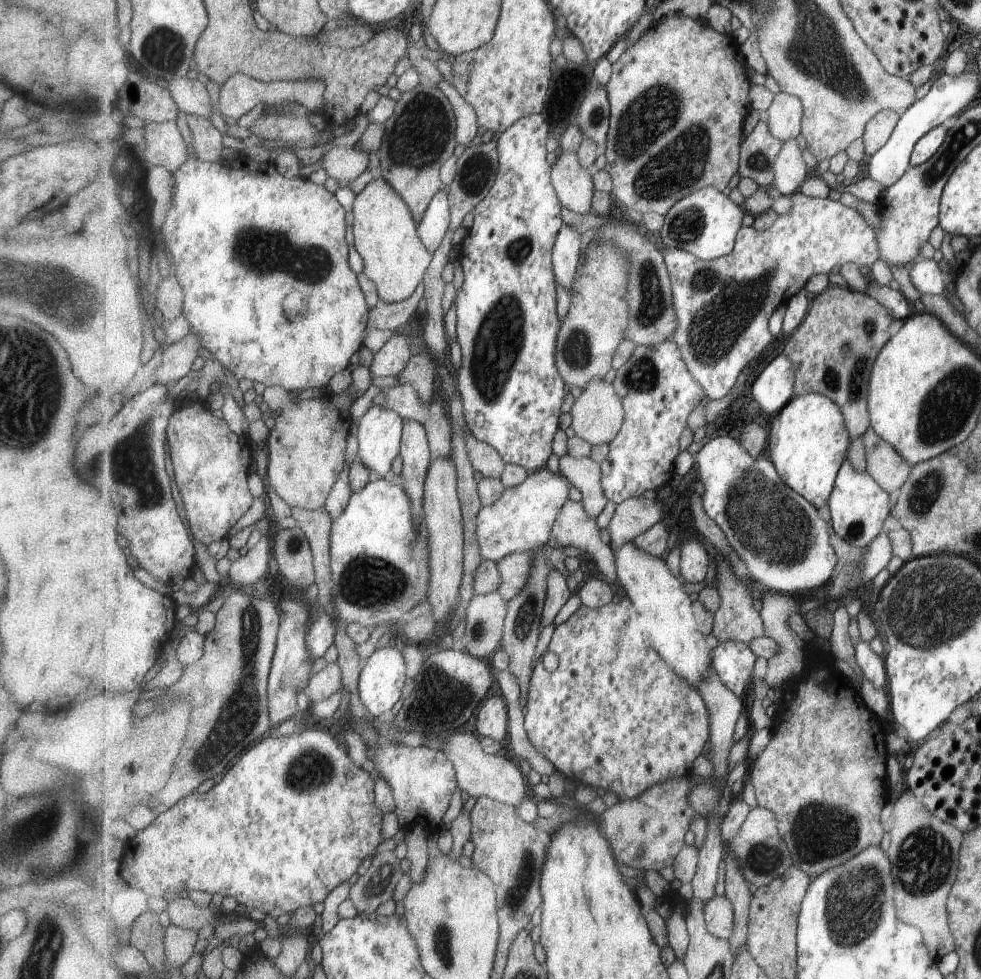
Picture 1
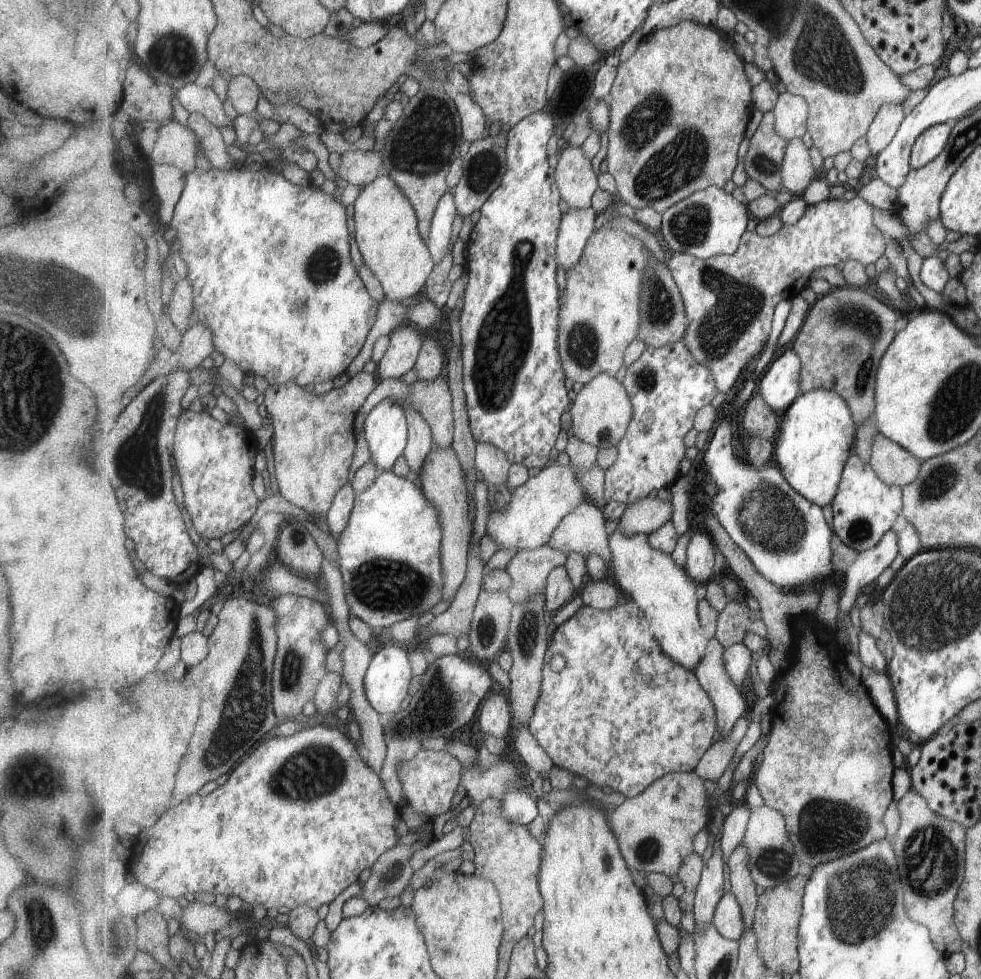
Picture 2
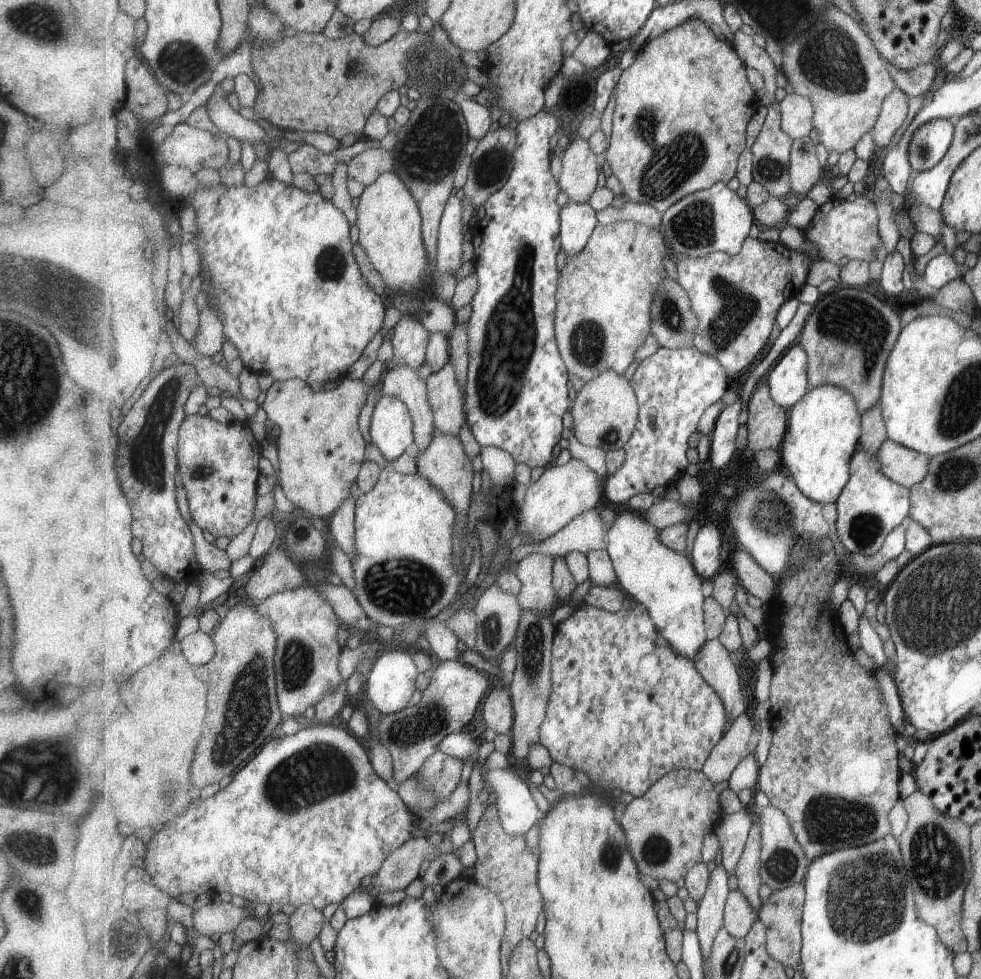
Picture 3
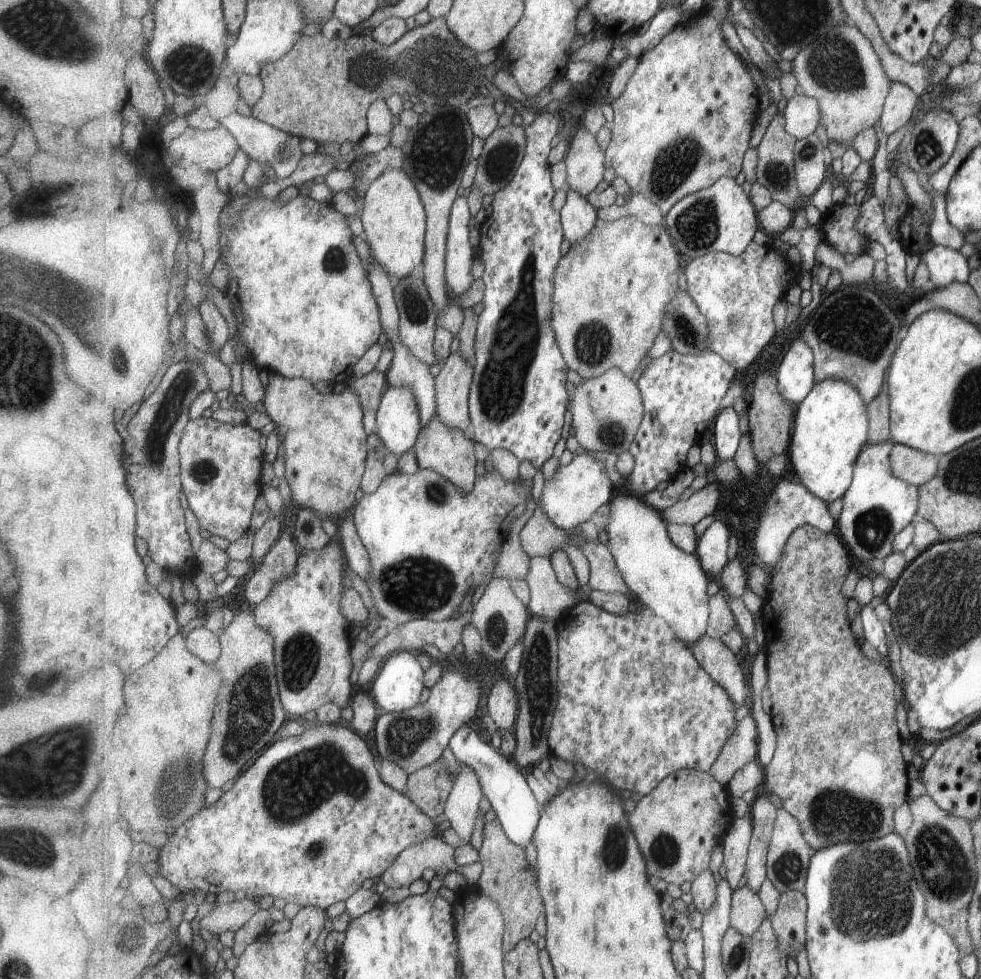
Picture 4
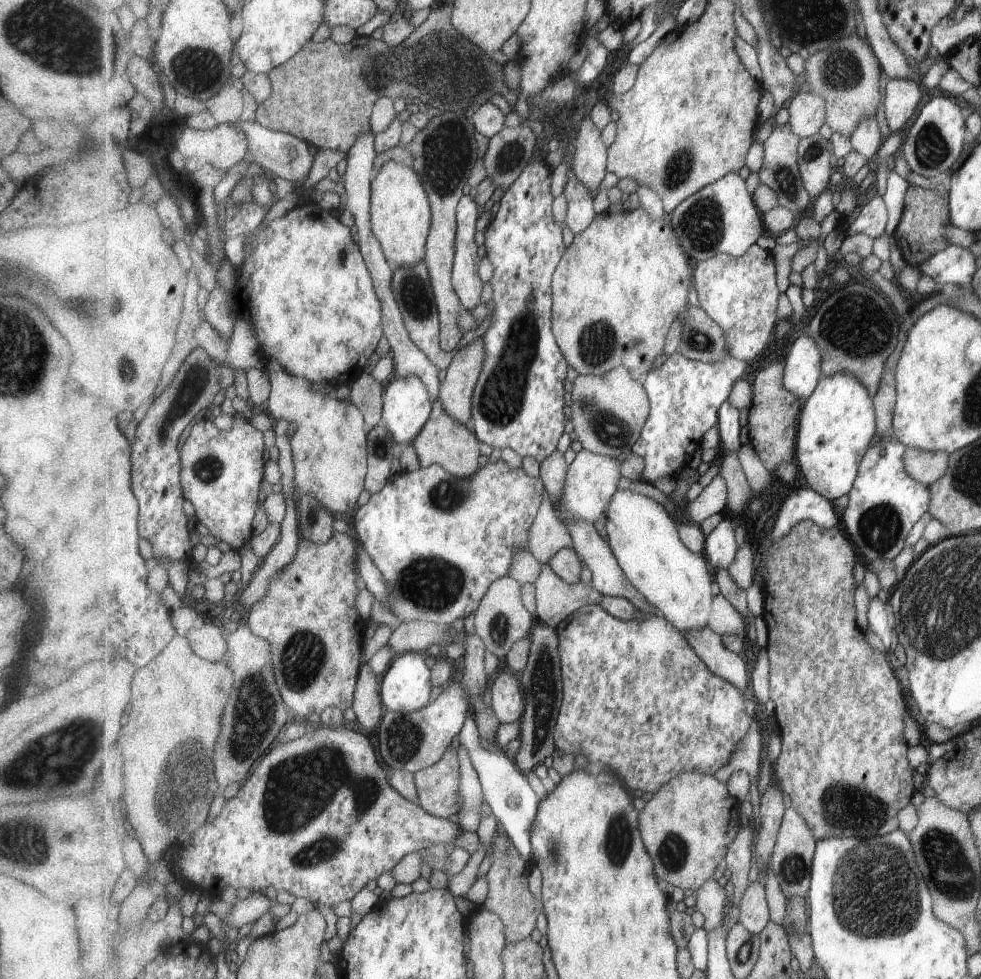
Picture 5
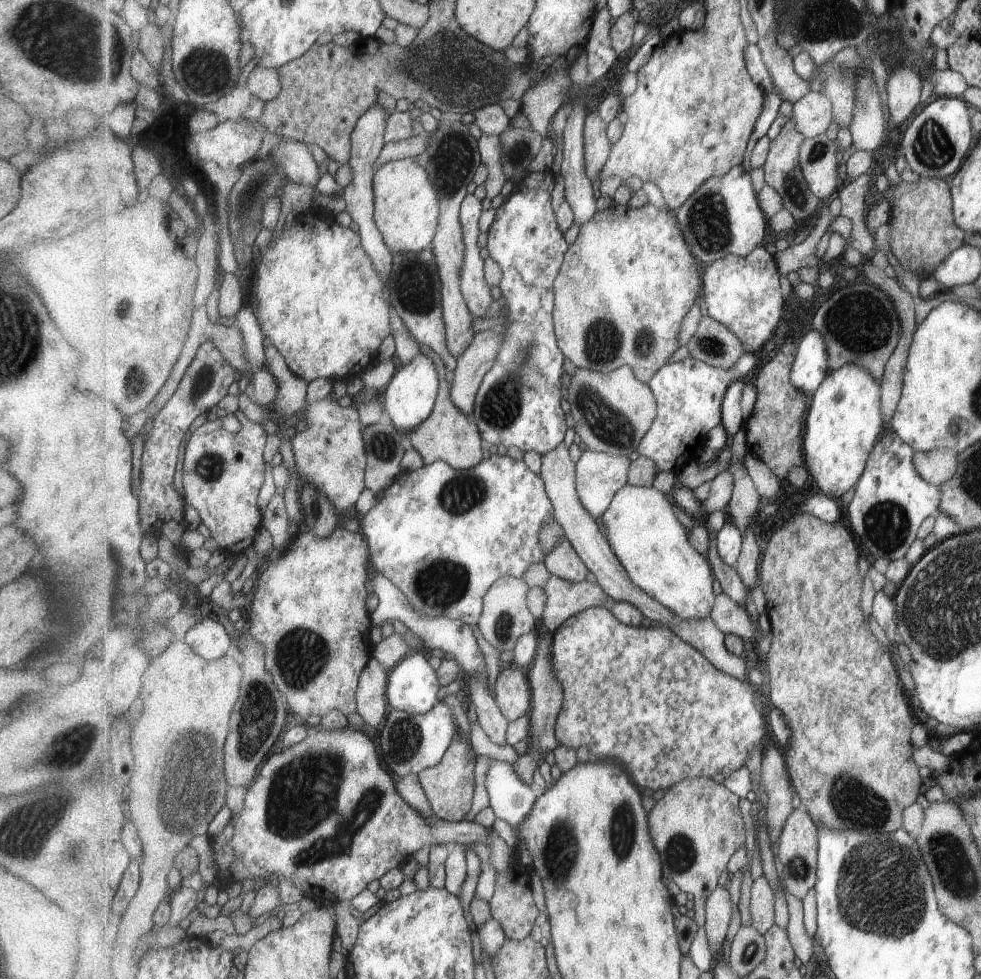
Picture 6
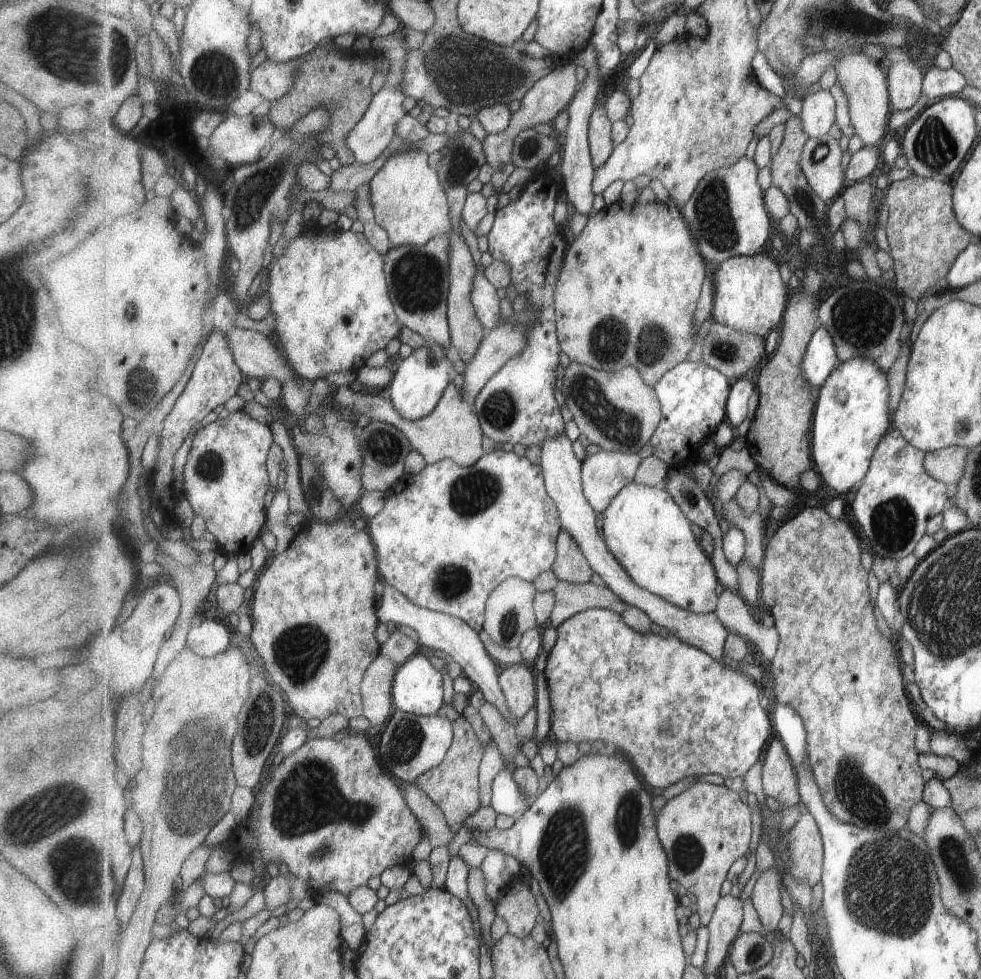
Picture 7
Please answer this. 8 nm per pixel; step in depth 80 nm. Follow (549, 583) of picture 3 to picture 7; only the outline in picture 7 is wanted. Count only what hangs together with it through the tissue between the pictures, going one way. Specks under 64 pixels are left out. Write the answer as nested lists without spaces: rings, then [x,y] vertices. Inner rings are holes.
[[[559,581],[553,592],[556,594],[556,608],[551,612],[548,626],[556,629],[568,618],[587,609],[609,609],[623,614],[630,607],[630,604],[615,594],[607,584]]]

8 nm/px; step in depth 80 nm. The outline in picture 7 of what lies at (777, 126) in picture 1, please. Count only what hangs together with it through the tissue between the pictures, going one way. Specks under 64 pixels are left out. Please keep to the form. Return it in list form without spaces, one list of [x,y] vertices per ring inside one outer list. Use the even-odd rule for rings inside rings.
[[[829,89],[807,95],[802,100],[800,117],[803,119],[804,132],[811,137],[820,137],[830,132],[835,124],[837,102]]]

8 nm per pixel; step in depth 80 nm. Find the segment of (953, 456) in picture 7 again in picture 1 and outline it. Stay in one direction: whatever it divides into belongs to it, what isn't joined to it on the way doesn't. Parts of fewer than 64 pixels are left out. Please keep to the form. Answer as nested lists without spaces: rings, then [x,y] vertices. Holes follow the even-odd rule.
[[[871,427],[865,431],[868,470],[873,478],[889,492],[901,488],[908,480],[912,466],[906,458]]]

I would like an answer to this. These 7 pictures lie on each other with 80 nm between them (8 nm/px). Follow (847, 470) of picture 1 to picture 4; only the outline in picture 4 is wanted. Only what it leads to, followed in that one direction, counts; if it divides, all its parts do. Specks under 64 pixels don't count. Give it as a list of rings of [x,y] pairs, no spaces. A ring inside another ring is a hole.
[[[890,438],[888,441],[876,445],[871,444],[864,448],[855,465],[852,485],[843,496],[843,508],[837,521],[837,532],[856,561],[887,558],[889,554],[894,552],[893,541],[895,537],[905,528],[906,524],[913,521],[913,516],[916,514],[918,488],[899,478],[892,469],[890,454],[896,443],[893,438]]]

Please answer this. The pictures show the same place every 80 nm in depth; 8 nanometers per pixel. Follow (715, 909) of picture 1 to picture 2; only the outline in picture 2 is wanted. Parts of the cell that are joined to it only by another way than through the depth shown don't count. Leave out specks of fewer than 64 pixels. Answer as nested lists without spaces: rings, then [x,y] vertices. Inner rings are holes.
[[[727,891],[718,903],[713,924],[725,938],[739,941],[744,935],[744,914],[741,903],[733,891]]]

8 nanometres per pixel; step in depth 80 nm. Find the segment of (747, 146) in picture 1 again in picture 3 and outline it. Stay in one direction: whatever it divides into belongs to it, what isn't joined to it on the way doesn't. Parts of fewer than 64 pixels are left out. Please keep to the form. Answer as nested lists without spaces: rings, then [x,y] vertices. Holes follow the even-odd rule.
[[[775,101],[764,109],[767,111],[767,114],[764,114],[766,121],[760,137],[751,148],[754,154],[754,180],[766,186],[771,196],[784,200],[786,196],[793,194],[790,161],[792,160],[794,138],[783,130],[780,102]]]

